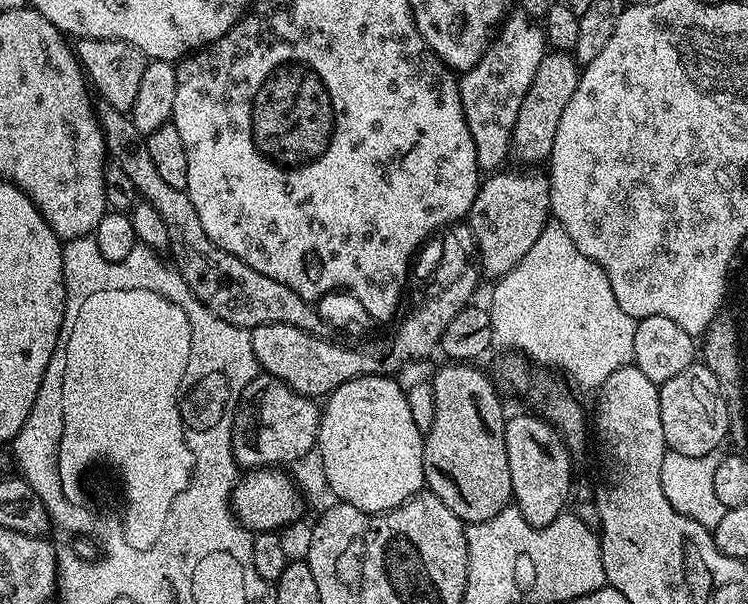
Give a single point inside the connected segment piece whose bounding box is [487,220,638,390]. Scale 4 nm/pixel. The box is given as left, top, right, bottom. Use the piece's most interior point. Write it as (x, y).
(556, 307)

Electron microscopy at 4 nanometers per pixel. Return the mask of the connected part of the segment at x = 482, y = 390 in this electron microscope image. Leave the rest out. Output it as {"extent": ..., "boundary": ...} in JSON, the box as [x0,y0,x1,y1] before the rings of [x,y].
{"extent":[424,362,512,525],"boundary":[[[444,362],[444,365],[430,377],[434,394],[434,426],[424,437],[424,482],[427,491],[431,492],[465,525],[486,522],[494,518],[512,500],[510,486],[510,462],[506,462],[506,434],[504,421],[506,411],[500,405],[500,396],[496,393],[497,385],[476,368],[472,362]]]}

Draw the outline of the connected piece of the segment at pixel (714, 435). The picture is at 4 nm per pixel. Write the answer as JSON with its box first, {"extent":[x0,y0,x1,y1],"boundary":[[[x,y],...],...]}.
{"extent":[659,362,728,456],"boundary":[[[694,362],[682,374],[674,374],[659,385],[662,434],[665,445],[678,454],[700,456],[715,453],[728,436],[728,407],[722,398],[718,378],[703,362]]]}

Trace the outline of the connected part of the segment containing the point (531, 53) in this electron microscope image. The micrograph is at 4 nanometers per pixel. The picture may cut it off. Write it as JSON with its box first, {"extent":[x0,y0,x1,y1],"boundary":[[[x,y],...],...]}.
{"extent":[459,14,545,173],"boundary":[[[512,14],[500,25],[479,62],[459,77],[464,117],[474,138],[478,166],[485,173],[497,171],[512,152],[514,122],[518,122],[522,98],[526,98],[526,90],[530,90],[530,82],[534,82],[534,73],[545,51],[543,27],[533,17]]]}

